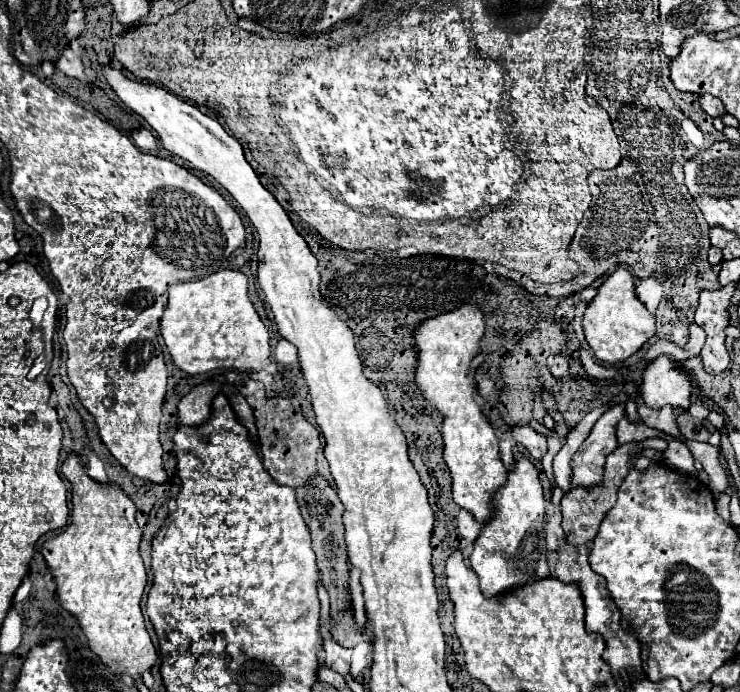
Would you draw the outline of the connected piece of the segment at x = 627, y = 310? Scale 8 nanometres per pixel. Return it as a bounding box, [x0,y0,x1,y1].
[584,268,656,364]

